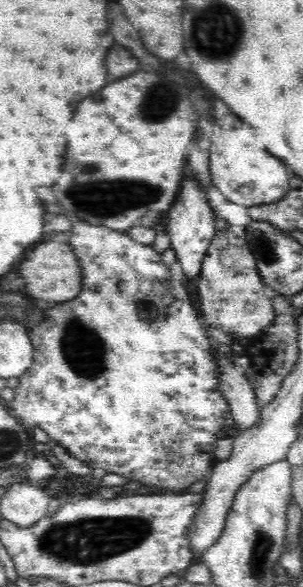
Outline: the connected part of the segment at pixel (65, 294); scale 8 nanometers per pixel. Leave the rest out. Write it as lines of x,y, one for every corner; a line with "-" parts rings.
40,242
32,249
32,253
24,255
24,261
21,262
20,275
26,281
26,296
32,300
44,299
62,303
74,299
82,289
83,274
80,273
79,261
67,243

